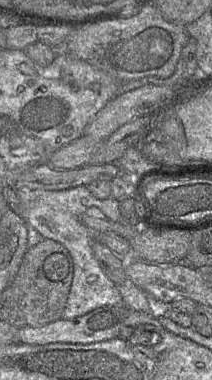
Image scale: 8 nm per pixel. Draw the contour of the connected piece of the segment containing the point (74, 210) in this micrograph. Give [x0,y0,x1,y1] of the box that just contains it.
[16,186,124,318]

